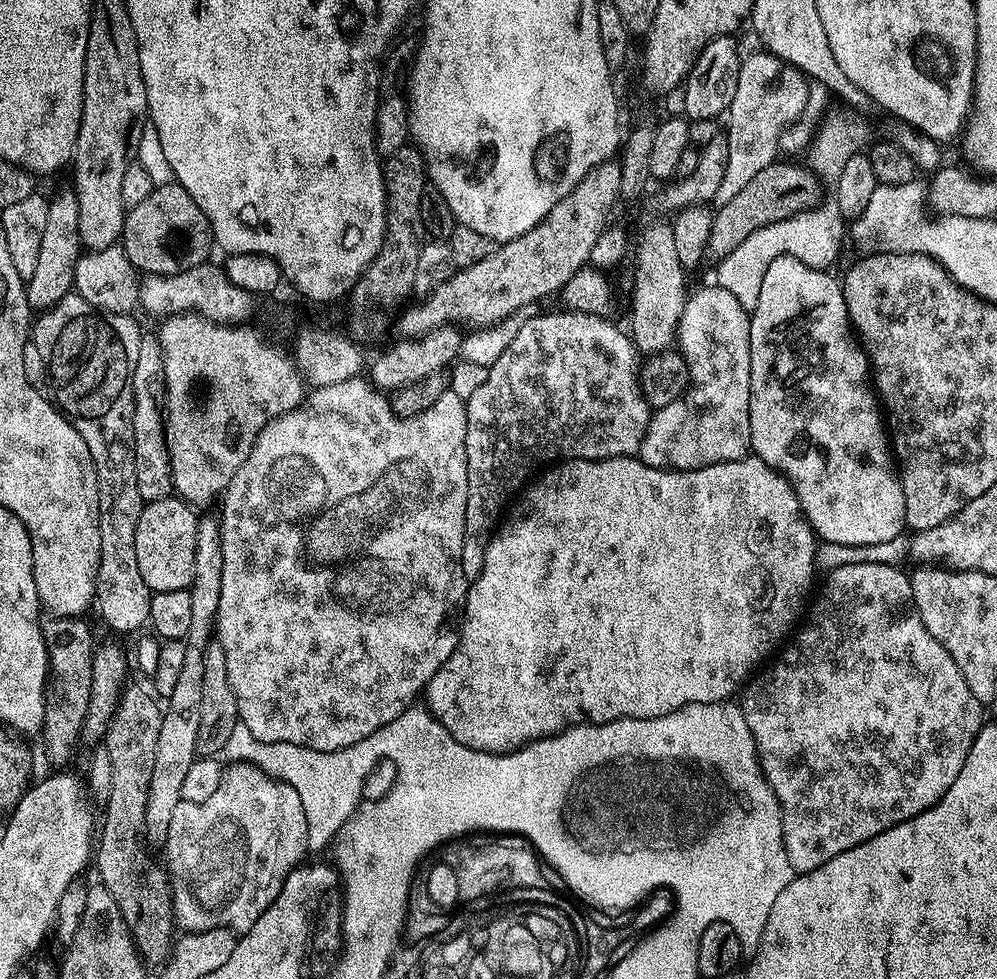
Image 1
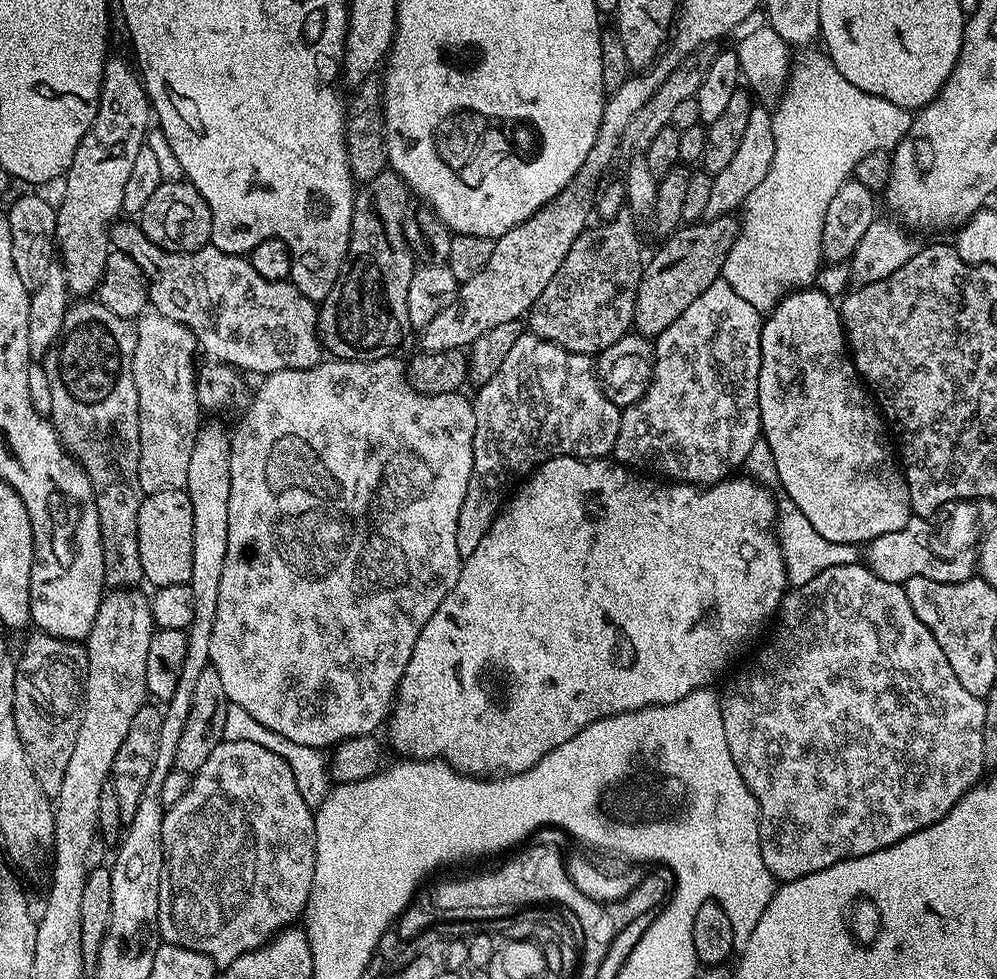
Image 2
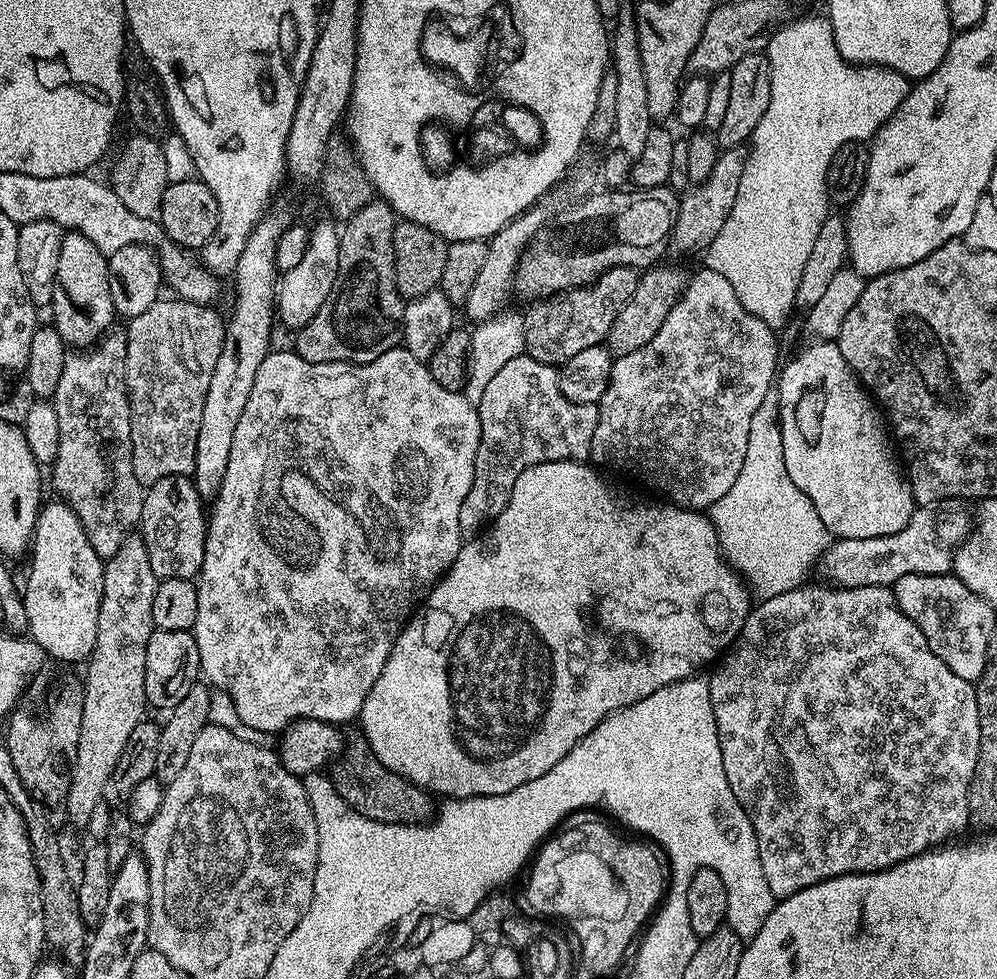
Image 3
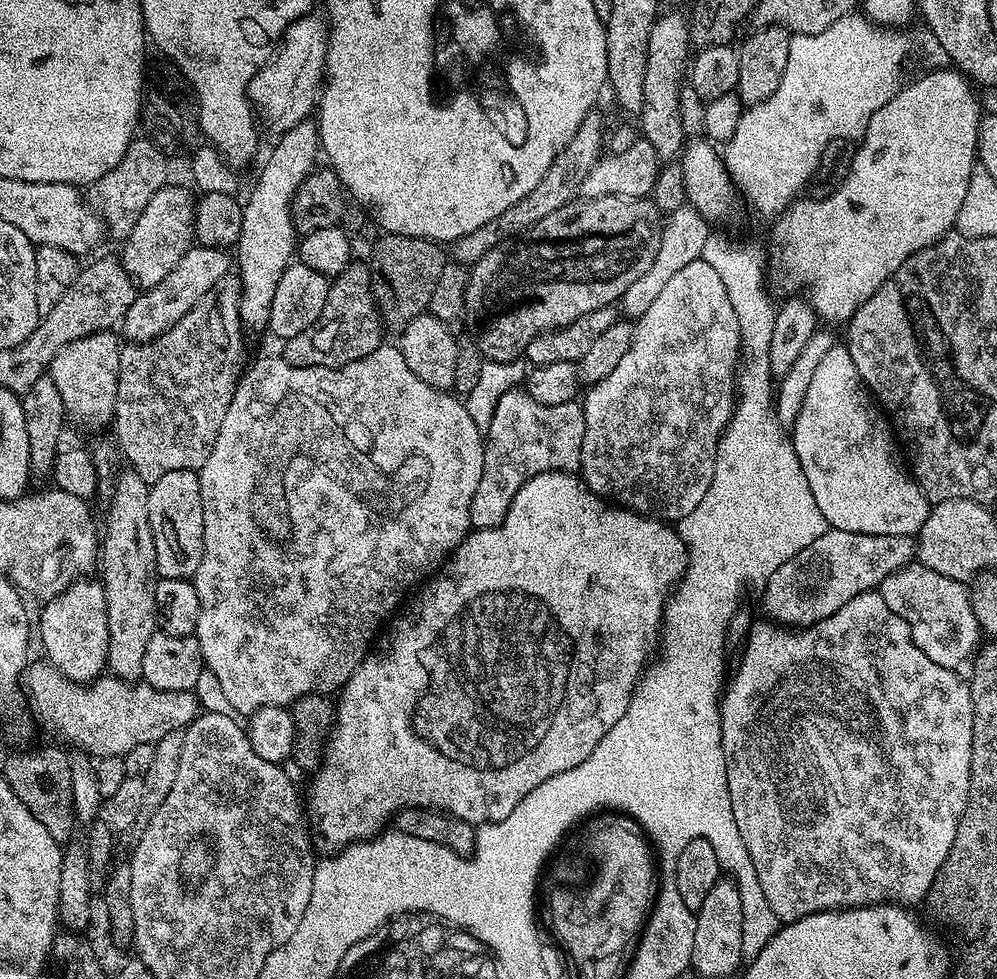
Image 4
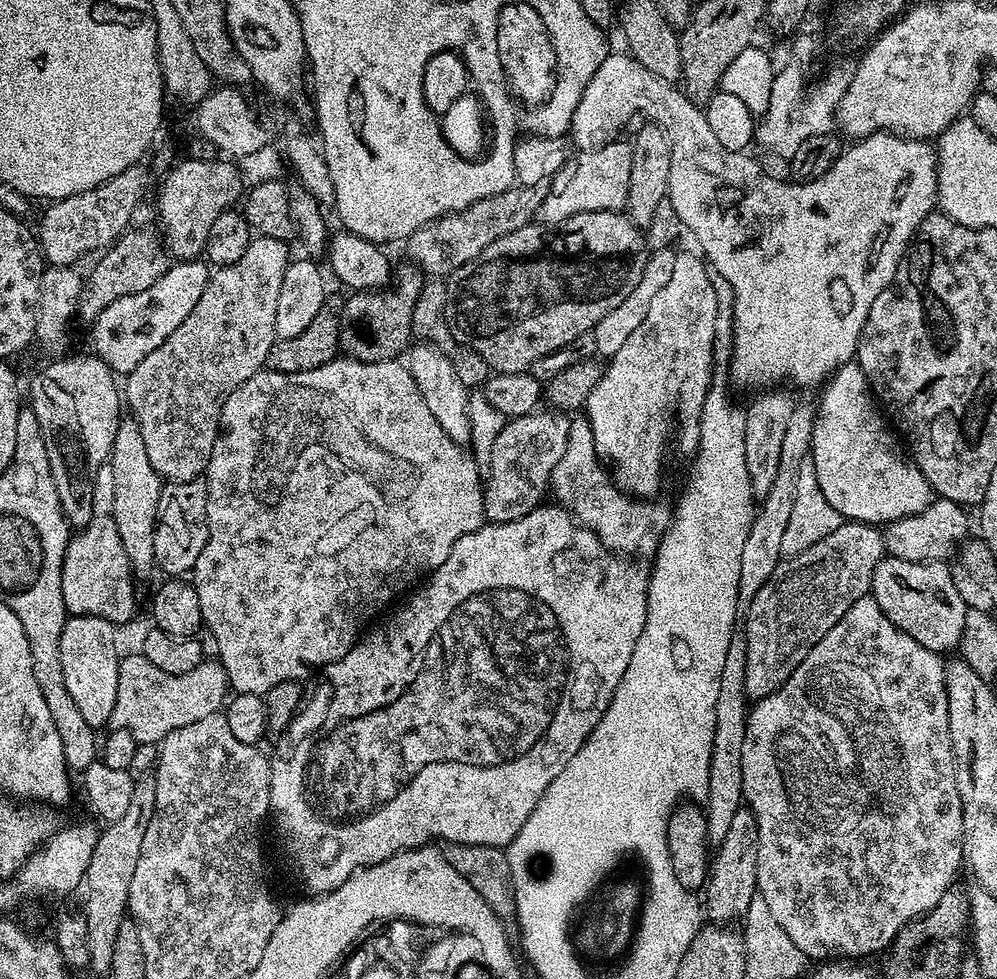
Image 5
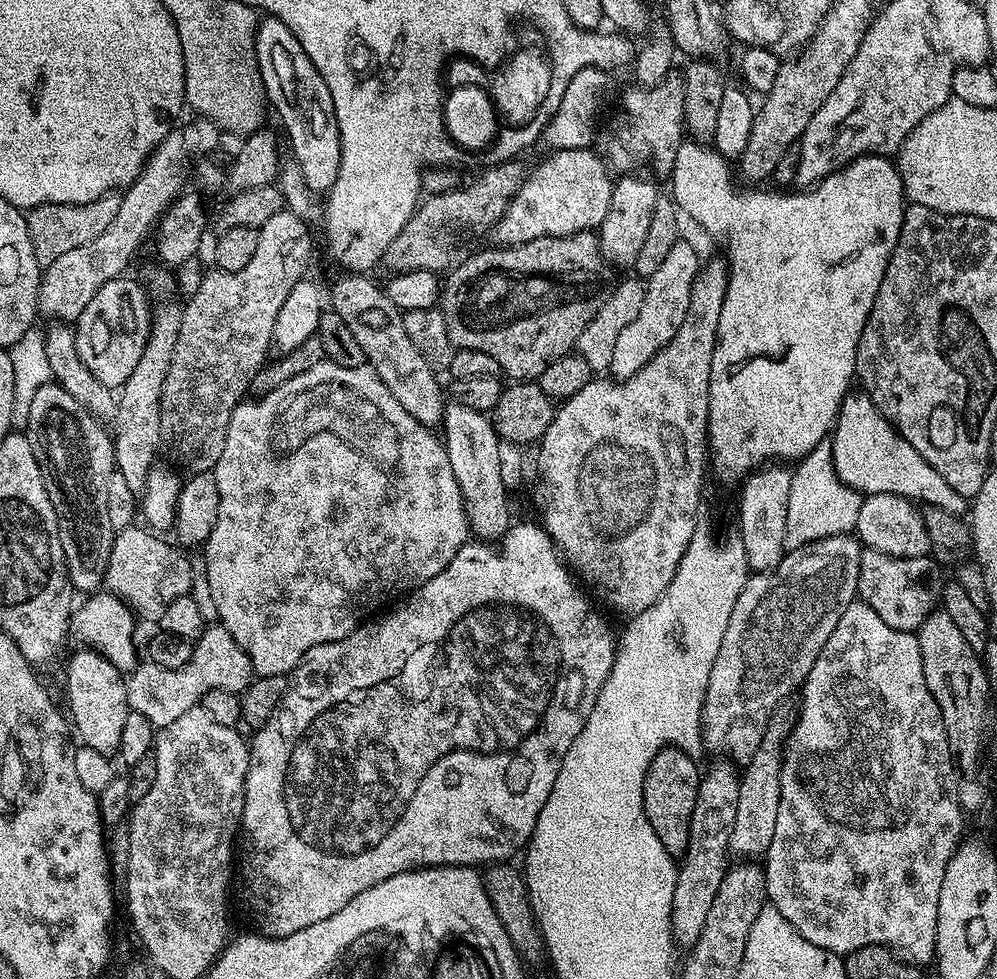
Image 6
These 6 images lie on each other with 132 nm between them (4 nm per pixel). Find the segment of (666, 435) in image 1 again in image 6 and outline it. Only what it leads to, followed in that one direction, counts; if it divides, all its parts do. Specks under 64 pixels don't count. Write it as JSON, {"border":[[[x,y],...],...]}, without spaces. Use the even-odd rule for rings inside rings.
{"border":[[[687,238],[674,242],[668,257],[662,261],[662,266],[654,270],[652,276],[647,277],[644,290],[642,310],[638,310],[638,318],[618,334],[618,342],[614,346],[614,358],[610,369],[613,377],[621,381],[629,380],[638,370],[642,370],[659,354],[660,351],[674,338],[678,326],[688,313],[690,298],[692,297],[692,284],[696,281],[702,267],[702,259],[696,253],[696,248]]]}

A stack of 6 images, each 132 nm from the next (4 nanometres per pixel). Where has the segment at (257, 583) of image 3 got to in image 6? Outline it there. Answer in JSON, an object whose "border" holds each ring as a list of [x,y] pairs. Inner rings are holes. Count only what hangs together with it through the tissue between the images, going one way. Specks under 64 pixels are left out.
{"border":[[[325,362],[314,366],[314,370],[306,370],[294,378],[290,378],[290,382],[282,382],[282,386],[278,386],[274,391],[268,392],[264,396],[241,400],[237,404],[234,414],[230,414],[230,426],[226,430],[226,446],[222,446],[222,455],[218,457],[214,475],[218,482],[218,522],[214,522],[214,530],[210,530],[210,538],[205,540],[202,545],[202,557],[206,562],[206,575],[210,580],[211,597],[214,598],[217,607],[219,623],[230,630],[234,642],[238,642],[238,646],[242,646],[242,650],[250,658],[252,670],[256,676],[288,676],[300,663],[300,659],[314,646],[322,646],[326,642],[346,638],[377,610],[383,609],[389,602],[403,597],[405,594],[414,591],[415,588],[421,588],[423,584],[430,582],[430,578],[434,578],[434,574],[442,574],[442,570],[446,570],[446,566],[452,561],[454,554],[458,554],[458,550],[462,550],[462,546],[469,543],[470,540],[467,510],[464,508],[458,481],[454,478],[454,472],[450,468],[450,460],[447,458],[443,439],[433,429],[426,427],[425,424],[419,424],[414,418],[410,418],[410,414],[406,414],[406,410],[402,410],[402,406],[398,406],[394,394],[390,394],[390,390],[386,390],[382,378],[378,378],[376,371],[367,366],[347,368],[346,366]]]}

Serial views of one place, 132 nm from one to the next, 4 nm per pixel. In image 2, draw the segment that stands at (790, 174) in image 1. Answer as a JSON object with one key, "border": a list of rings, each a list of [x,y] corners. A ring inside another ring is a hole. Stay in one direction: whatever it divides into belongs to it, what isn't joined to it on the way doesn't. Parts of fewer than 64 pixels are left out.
{"border":[[[735,215],[713,216],[711,218],[701,219],[699,222],[688,222],[683,226],[677,227],[671,236],[663,241],[664,245],[657,250],[644,266],[644,273],[640,276],[640,285],[638,286],[638,298],[634,302],[634,318],[632,323],[635,331],[639,335],[655,338],[661,336],[675,320],[710,286],[715,280],[721,279],[726,262],[726,254],[734,246],[734,242],[740,236],[740,222]]]}

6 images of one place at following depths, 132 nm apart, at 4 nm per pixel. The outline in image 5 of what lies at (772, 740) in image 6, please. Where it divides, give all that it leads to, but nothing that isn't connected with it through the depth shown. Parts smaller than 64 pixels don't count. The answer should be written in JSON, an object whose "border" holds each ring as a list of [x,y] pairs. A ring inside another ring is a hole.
{"border":[[[742,806],[726,830],[726,838],[715,845],[710,860],[708,878],[702,889],[702,912],[713,925],[728,926],[739,921],[748,912],[750,902],[758,893],[756,875],[758,874],[758,826],[751,808]]]}

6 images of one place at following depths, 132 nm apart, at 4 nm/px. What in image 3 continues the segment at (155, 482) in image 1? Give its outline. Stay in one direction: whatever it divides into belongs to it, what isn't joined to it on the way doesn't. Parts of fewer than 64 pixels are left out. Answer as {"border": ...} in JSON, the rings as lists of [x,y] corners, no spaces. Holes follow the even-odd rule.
{"border":[[[179,298],[164,299],[156,299],[150,310],[131,317],[126,325],[126,386],[132,415],[130,430],[134,474],[138,474],[145,486],[167,476],[192,476],[198,430],[202,426],[202,405],[206,403],[206,390],[210,386],[214,366],[218,366],[218,354],[222,354],[226,327],[225,317],[220,317],[215,307]]]}

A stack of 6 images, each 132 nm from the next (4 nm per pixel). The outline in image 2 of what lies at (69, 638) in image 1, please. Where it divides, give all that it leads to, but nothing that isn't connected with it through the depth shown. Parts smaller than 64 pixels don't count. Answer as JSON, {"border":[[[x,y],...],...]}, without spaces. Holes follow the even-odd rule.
{"border":[[[33,631],[33,636],[24,644],[24,653],[16,660],[14,678],[14,722],[18,726],[18,738],[26,750],[30,770],[38,778],[38,786],[50,798],[62,790],[62,781],[66,779],[66,765],[70,763],[70,754],[74,751],[74,741],[78,738],[80,716],[84,712],[84,683],[88,677],[88,650],[79,640],[63,640],[48,632]]]}

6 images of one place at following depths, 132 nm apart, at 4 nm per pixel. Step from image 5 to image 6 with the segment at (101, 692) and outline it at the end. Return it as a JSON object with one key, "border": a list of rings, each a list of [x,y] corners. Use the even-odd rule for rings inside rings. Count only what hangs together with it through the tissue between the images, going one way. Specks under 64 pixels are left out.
{"border":[[[76,650],[68,660],[68,708],[71,727],[80,735],[81,745],[98,750],[109,758],[120,751],[122,726],[130,711],[125,677],[100,652]]]}

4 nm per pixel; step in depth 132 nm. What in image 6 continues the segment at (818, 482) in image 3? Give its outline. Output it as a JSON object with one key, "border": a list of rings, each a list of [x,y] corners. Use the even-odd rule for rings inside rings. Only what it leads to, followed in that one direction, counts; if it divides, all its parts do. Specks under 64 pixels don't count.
{"border":[[[853,391],[840,403],[830,439],[834,470],[842,483],[853,492],[869,496],[889,492],[929,508],[941,508],[952,516],[963,517],[969,511],[969,501],[958,494],[958,490],[953,490],[942,479],[942,474],[938,474],[938,470],[934,470],[934,466],[930,466],[930,462],[926,462],[926,458],[922,458],[922,454],[918,454],[918,450],[914,450],[910,442],[900,436],[863,391]]]}

